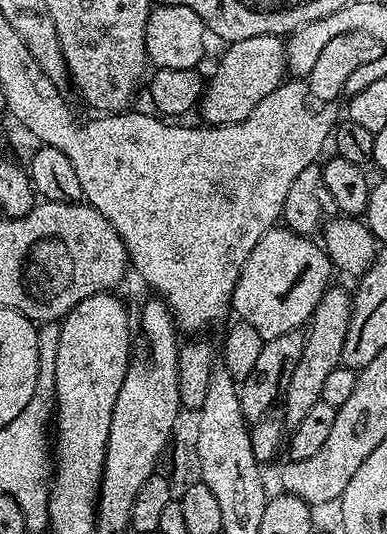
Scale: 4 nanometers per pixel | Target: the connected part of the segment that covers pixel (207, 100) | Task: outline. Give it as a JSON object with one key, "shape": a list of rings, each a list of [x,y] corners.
{"shape":[[[281,36],[246,37],[246,41],[227,44],[223,49],[224,56],[221,57],[212,79],[210,75],[207,80],[203,98],[198,104],[198,112],[204,118],[201,120],[214,127],[246,121],[246,117],[250,117],[250,113],[258,109],[258,104],[285,82],[288,71],[288,53],[285,40]]]}

